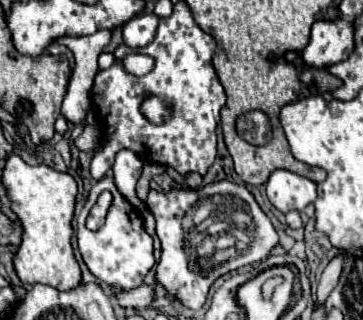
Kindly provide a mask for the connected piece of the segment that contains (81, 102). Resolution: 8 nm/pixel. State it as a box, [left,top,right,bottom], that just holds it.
[56,31,110,125]

